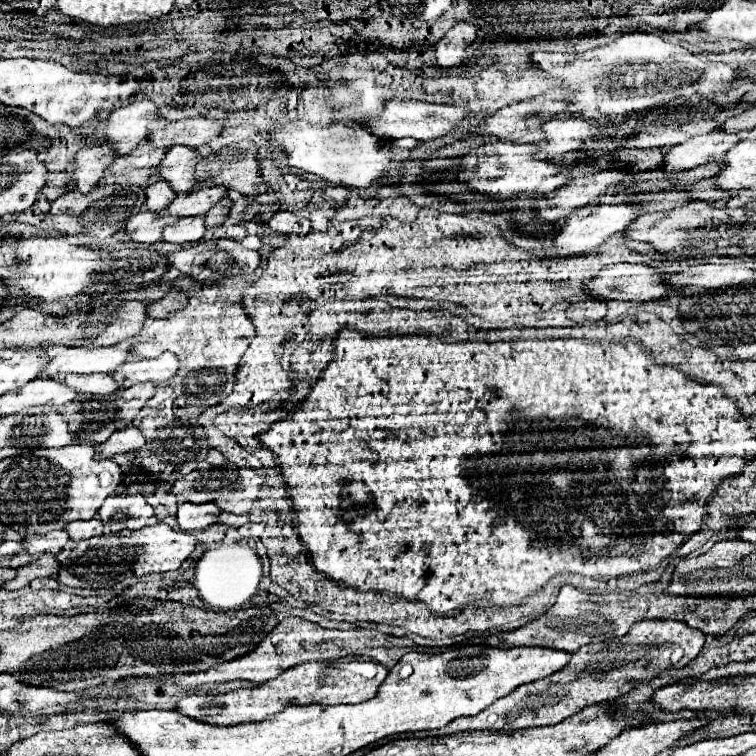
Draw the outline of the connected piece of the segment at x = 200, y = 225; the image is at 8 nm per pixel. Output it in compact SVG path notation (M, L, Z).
M181 217L175 225L165 227L163 241L169 243L193 243L201 241L205 235L205 219L203 217Z

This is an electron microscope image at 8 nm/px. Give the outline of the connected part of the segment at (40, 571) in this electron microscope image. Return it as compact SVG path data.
M43 555L37 561L19 567L17 569L17 577L9 583L5 583L5 589L21 589L25 585L29 585L31 579L35 577L49 577L49 575L57 575L61 569L61 563L57 561L55 555Z

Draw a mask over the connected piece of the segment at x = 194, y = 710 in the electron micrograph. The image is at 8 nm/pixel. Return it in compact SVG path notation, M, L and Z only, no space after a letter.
M341 657L317 663L309 661L301 663L299 667L291 667L289 671L283 671L277 679L271 679L269 683L251 689L237 689L225 695L187 695L177 703L177 711L213 725L237 725L245 721L267 719L269 715L285 709L287 705L363 703L377 695L377 689L385 681L387 673L389 671L381 663L363 657Z

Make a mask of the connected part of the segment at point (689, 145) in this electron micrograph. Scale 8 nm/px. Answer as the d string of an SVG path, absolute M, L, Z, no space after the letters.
M713 131L707 135L699 135L689 139L687 143L675 145L667 151L663 169L665 171L683 171L693 169L697 165L709 163L713 159L721 159L733 145L737 145L741 139L741 133L729 133L729 131Z

